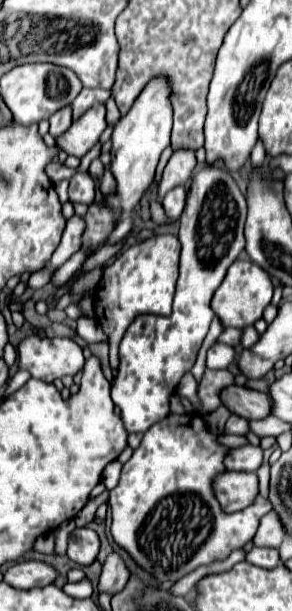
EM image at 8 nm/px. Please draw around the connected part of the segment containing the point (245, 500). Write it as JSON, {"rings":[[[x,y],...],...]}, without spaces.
{"rings":[[[225,472],[215,478],[213,490],[225,512],[237,512],[251,506],[257,500],[259,478],[257,474]]]}

